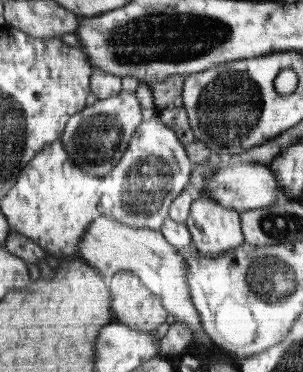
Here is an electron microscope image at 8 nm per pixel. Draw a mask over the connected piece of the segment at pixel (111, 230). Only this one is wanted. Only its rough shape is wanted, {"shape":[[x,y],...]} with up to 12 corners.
{"shape":[[99,215],[79,257],[110,280],[121,270],[143,284],[194,344],[221,352],[203,330],[187,262],[160,229]]}

